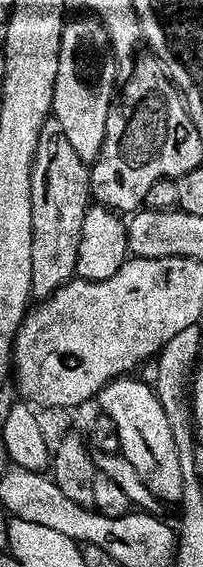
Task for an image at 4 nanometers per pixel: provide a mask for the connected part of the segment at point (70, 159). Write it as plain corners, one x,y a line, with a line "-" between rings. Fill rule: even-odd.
45,121
31,178
33,193
33,281
31,294
36,300
50,299
66,283
76,278
77,253
81,253
81,229
85,229
87,210
93,205
91,172
77,157
61,121

